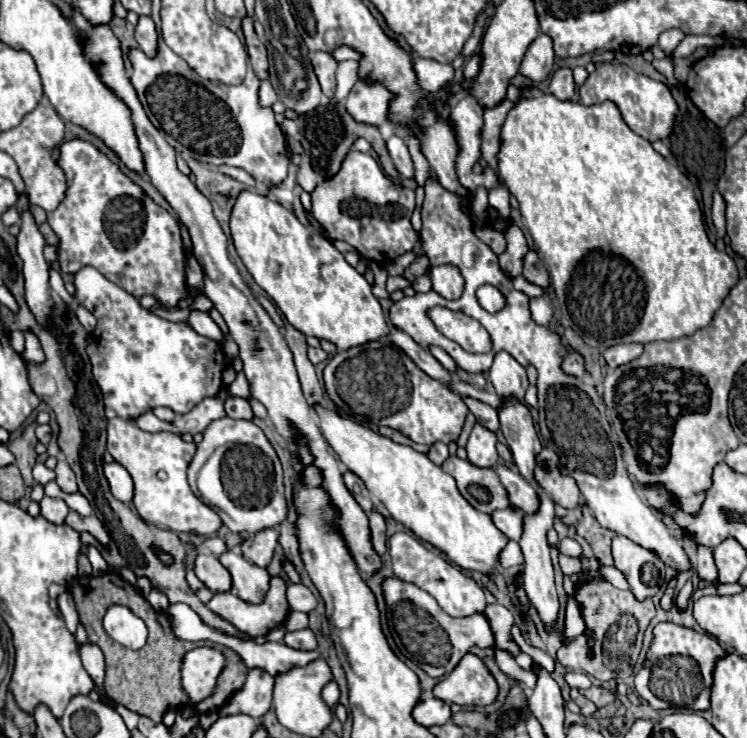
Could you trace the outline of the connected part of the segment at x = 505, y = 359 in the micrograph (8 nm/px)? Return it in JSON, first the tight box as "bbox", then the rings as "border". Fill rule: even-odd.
{"bbox":[488,351,528,401],"border":[[[508,351],[496,353],[488,379],[500,397],[514,395],[516,399],[524,401],[524,393],[528,389],[526,369]]]}

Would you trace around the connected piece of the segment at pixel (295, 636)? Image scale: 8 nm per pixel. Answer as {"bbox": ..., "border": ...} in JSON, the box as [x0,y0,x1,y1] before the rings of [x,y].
{"bbox":[284,629,316,651],"border":[[[302,629],[302,631],[294,631],[294,633],[286,633],[284,635],[284,645],[292,647],[292,649],[304,649],[304,651],[314,651],[316,649],[316,637],[310,629]]]}

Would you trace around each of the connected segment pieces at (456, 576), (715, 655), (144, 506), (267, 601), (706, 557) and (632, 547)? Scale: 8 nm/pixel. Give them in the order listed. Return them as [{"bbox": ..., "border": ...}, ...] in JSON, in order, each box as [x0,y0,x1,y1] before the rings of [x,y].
[{"bbox":[390,533,486,617],"border":[[[394,533],[390,537],[390,557],[392,557],[392,571],[400,581],[414,583],[420,589],[428,591],[438,605],[452,617],[468,617],[472,613],[484,613],[486,609],[486,599],[482,589],[476,585],[472,577],[466,577],[456,565],[446,561],[442,555],[436,551],[424,547],[416,537],[408,533]]]},{"bbox":[636,623,726,711],"border":[[[660,623],[654,629],[654,639],[646,655],[646,663],[636,675],[636,691],[654,709],[666,707],[684,707],[692,711],[708,709],[712,669],[720,657],[726,657],[726,651],[714,637],[706,633],[696,633],[680,625]]]},{"bbox":[108,417,222,535],"border":[[[114,417],[108,421],[108,453],[120,463],[134,481],[134,505],[138,515],[154,525],[168,527],[176,533],[200,533],[212,535],[220,529],[222,521],[218,513],[202,503],[186,481],[186,469],[196,453],[194,443],[182,441],[176,433],[146,433],[132,421]]]},{"bbox":[206,575,290,637],"border":[[[274,575],[270,579],[270,589],[266,591],[262,603],[248,603],[248,601],[242,601],[240,597],[232,595],[232,593],[216,593],[212,597],[212,601],[206,605],[210,611],[214,611],[216,615],[220,615],[222,619],[230,621],[234,627],[238,627],[242,633],[248,633],[250,637],[258,637],[258,635],[268,635],[272,629],[280,627],[288,613],[290,613],[290,605],[286,601],[286,579],[280,577],[280,575]]]},{"bbox":[694,545,718,583],"border":[[[698,545],[696,555],[694,555],[694,569],[696,569],[698,577],[708,581],[708,583],[714,583],[718,579],[718,569],[714,565],[712,549],[708,549],[704,545]]]},{"bbox":[612,535,664,601],"border":[[[616,535],[612,541],[614,565],[626,577],[630,591],[638,601],[644,601],[658,593],[664,577],[664,563],[648,549],[636,545],[634,541]]]}]

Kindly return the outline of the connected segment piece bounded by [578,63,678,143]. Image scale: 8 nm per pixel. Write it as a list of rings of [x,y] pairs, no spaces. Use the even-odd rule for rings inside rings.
[[[620,63],[598,65],[596,71],[588,75],[586,83],[578,89],[578,93],[580,93],[582,105],[594,105],[594,103],[604,103],[604,101],[616,103],[626,125],[640,137],[648,139],[650,143],[658,139],[668,139],[674,129],[678,103],[674,101],[670,89],[660,81],[654,81],[646,75],[636,73],[628,65],[620,65]]]

